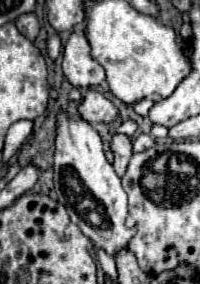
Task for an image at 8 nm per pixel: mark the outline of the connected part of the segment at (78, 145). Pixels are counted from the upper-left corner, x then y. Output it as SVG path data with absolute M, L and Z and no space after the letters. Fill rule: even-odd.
M68 112L58 116L58 136L56 136L56 154L54 154L54 190L58 202L64 204L70 220L86 234L96 248L102 248L106 254L116 256L120 250L128 248L134 230L126 226L128 218L128 198L120 184L118 174L112 164L106 162L102 140L98 132L88 124L72 120Z

